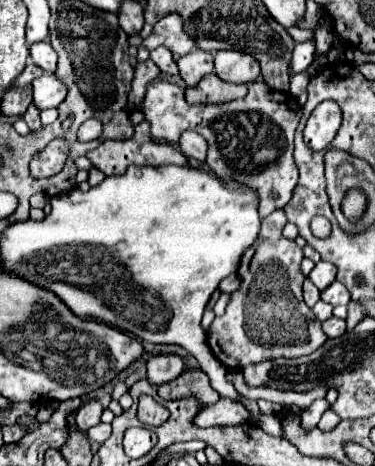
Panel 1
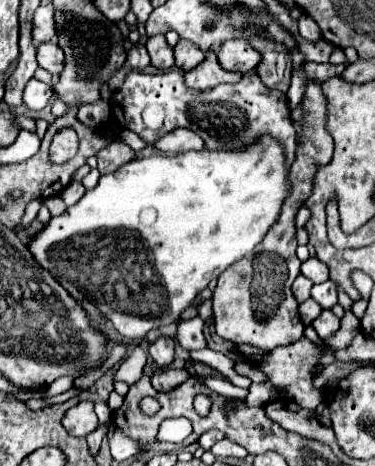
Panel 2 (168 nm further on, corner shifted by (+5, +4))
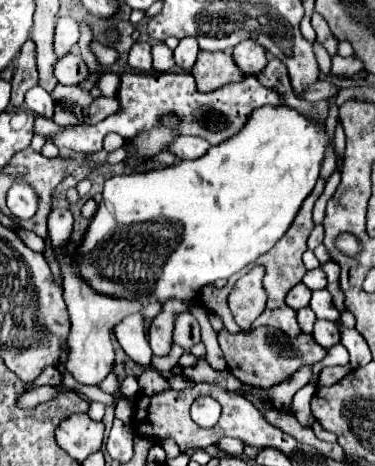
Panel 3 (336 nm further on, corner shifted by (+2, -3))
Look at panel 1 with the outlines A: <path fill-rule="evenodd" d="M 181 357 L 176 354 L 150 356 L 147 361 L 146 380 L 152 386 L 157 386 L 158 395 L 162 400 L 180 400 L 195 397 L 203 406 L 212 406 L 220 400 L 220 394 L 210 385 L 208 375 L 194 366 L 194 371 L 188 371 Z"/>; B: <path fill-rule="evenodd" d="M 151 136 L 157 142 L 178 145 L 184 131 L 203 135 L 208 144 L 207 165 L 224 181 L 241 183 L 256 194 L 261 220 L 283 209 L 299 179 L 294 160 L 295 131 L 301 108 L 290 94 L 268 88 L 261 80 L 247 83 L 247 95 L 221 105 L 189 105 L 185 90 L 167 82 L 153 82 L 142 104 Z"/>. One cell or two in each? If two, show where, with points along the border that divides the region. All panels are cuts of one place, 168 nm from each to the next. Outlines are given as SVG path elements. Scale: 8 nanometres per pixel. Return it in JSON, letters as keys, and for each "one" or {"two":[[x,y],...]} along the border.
{"A":{"two":[[185,368],[173,379],[156,385]]},"B":"one"}

